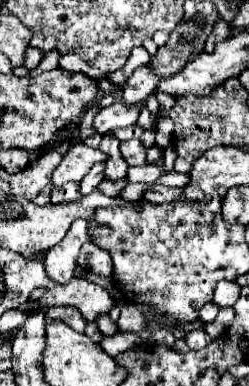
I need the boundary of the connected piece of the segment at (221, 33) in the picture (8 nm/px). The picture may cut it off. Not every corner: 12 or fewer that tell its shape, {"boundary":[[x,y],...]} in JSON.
{"boundary":[[217,24],[215,32],[205,42],[205,50],[229,38],[229,30],[225,24]]}

